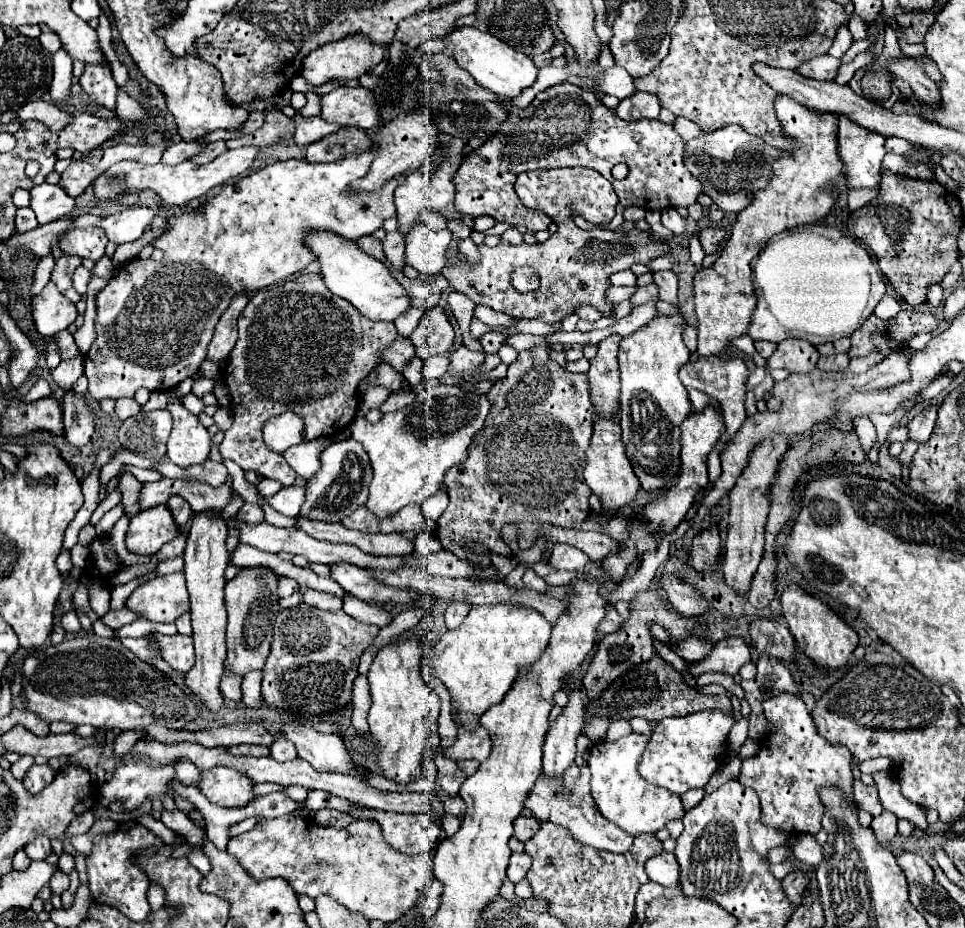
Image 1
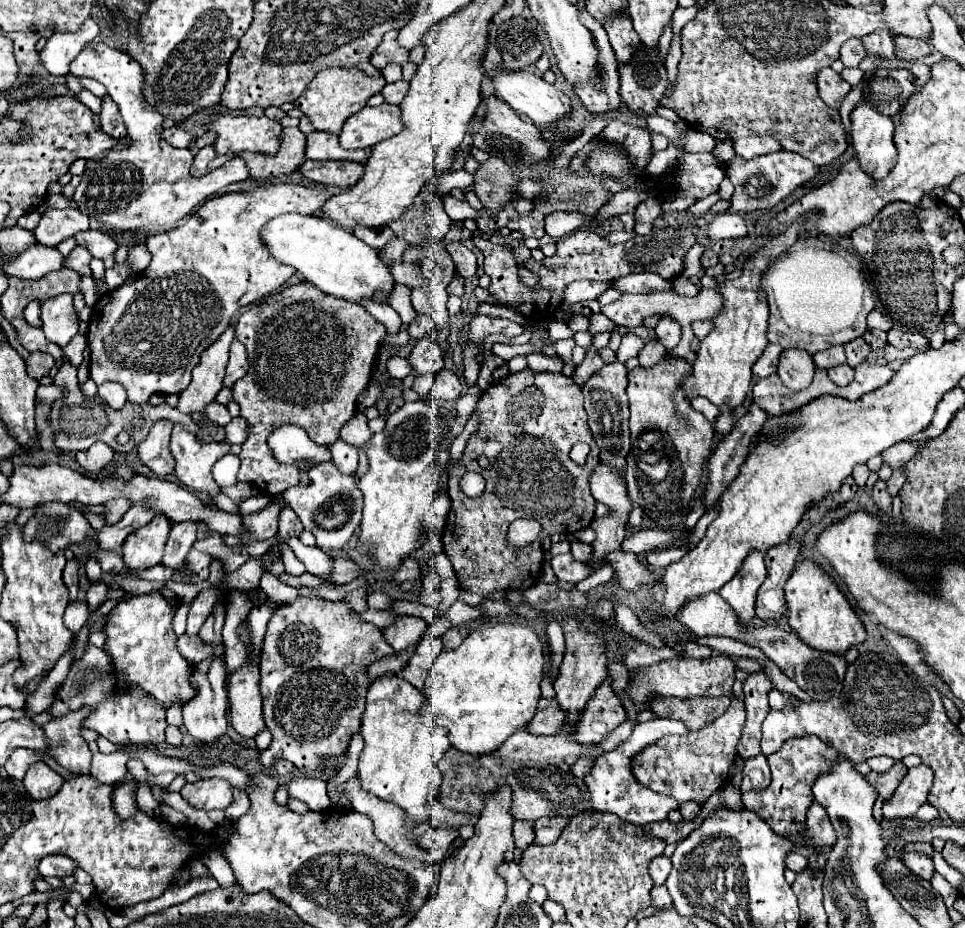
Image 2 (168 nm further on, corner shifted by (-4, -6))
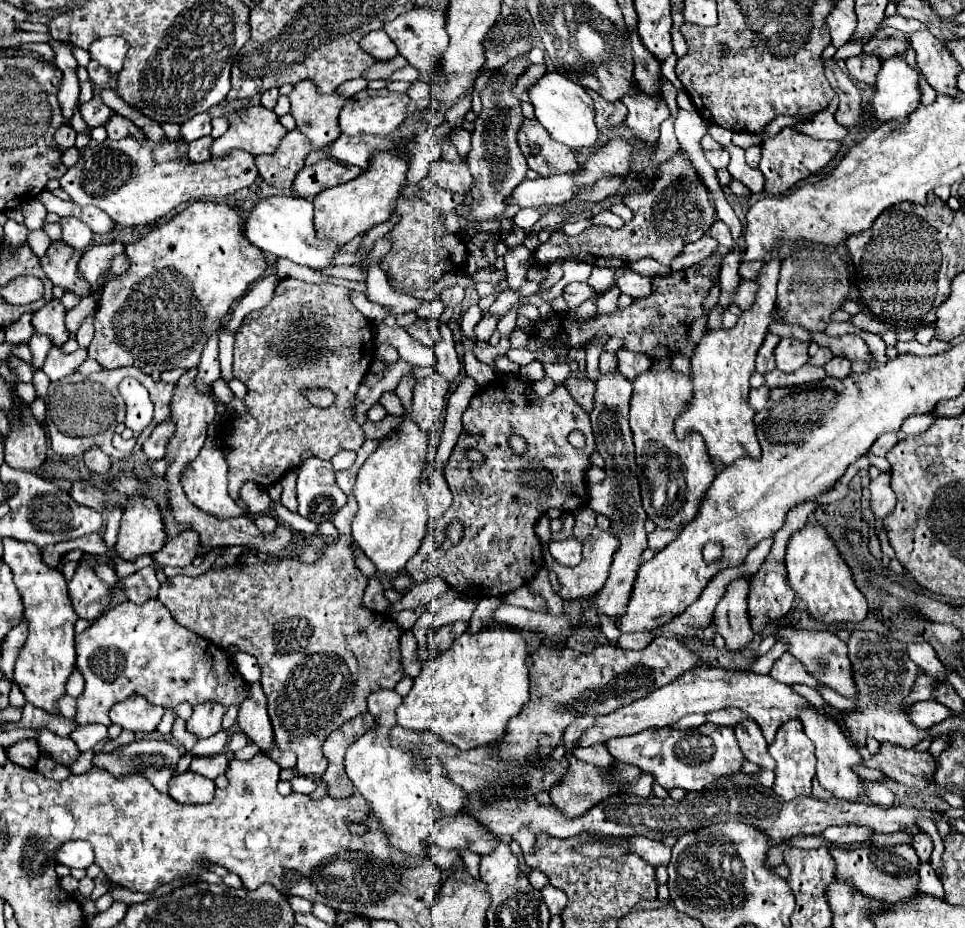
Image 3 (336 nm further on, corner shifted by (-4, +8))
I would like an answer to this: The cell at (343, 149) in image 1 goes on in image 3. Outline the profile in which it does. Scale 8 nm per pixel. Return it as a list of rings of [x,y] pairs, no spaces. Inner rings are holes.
[[[323,155],[321,159],[315,157],[315,161],[305,159],[303,169],[297,173],[293,181],[293,189],[297,191],[299,197],[315,197],[327,187],[335,187],[339,183],[347,183],[355,179],[361,173],[359,167],[341,163],[329,155]]]

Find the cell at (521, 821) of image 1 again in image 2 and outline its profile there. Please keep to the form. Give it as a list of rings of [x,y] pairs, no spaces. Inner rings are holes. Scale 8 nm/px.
[[[539,819],[535,821],[535,843],[537,845],[551,845],[559,839],[563,833],[563,827],[567,827],[569,819]]]

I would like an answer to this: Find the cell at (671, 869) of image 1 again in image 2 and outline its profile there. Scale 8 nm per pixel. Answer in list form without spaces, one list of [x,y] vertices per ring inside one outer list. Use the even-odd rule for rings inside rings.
[[[665,855],[655,857],[653,863],[649,865],[649,875],[655,881],[655,885],[663,885],[667,875],[669,875],[669,871],[671,871],[671,859],[665,857]]]

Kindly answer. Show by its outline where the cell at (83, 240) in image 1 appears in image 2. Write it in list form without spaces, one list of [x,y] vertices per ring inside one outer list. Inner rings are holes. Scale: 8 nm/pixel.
[[[75,247],[63,261],[63,267],[67,269],[73,269],[75,273],[79,273],[81,277],[83,275],[91,275],[91,269],[89,269],[89,261],[91,261],[91,253],[85,251],[83,247]]]

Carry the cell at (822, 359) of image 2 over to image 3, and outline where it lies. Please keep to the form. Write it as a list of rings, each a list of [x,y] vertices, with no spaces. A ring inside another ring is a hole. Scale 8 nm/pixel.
[[[811,343],[809,345],[809,363],[811,365],[817,365],[817,367],[823,367],[827,361],[831,361],[833,353],[829,347],[821,347],[817,343]]]

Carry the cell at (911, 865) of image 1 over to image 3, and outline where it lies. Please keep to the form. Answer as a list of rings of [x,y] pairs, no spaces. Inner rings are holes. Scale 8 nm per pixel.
[[[915,833],[913,835],[913,849],[917,851],[921,861],[929,861],[929,855],[931,855],[931,849],[933,849],[931,837],[927,833]]]

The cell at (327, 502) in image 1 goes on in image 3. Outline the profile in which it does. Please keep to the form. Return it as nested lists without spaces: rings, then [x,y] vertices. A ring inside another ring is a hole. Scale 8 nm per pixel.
[[[309,457],[299,467],[297,501],[297,513],[315,523],[331,521],[331,515],[335,515],[347,503],[347,495],[339,489],[335,481],[331,461]]]

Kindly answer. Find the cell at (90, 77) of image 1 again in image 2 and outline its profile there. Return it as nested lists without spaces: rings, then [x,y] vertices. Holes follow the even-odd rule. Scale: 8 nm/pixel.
[[[105,97],[105,99],[103,99],[101,125],[103,125],[103,131],[105,131],[107,135],[111,135],[113,139],[123,141],[123,139],[127,137],[127,131],[125,131],[123,119],[121,119],[119,109],[115,107],[115,103],[113,103],[113,99],[111,99],[111,97]]]

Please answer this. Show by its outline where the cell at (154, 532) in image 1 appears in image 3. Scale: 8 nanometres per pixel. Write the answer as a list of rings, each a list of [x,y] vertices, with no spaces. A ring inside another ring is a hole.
[[[131,497],[121,517],[117,553],[123,561],[137,561],[141,555],[157,553],[167,541],[159,505],[149,497]]]

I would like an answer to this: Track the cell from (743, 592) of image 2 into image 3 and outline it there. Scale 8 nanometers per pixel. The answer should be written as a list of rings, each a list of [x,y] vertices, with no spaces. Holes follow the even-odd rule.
[[[737,577],[727,585],[725,595],[721,597],[713,613],[713,623],[717,625],[717,633],[723,635],[731,651],[741,649],[755,635],[749,623],[747,597],[749,597],[749,581],[747,577]]]

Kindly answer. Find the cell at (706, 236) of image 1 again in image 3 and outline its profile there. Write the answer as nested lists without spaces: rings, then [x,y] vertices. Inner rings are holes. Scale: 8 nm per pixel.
[[[703,235],[699,241],[687,245],[687,249],[683,249],[683,253],[679,253],[679,257],[675,259],[675,265],[671,265],[673,271],[679,271],[679,269],[685,269],[685,267],[691,267],[707,257],[711,257],[715,251],[717,251],[717,241],[709,235]]]

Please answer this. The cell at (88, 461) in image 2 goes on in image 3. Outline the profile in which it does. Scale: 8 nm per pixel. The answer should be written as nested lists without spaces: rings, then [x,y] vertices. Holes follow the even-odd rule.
[[[91,447],[85,451],[85,465],[89,471],[99,473],[99,475],[107,475],[109,467],[111,467],[111,459],[107,453],[103,453],[101,447]]]

